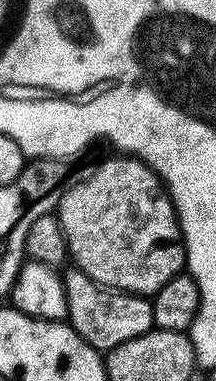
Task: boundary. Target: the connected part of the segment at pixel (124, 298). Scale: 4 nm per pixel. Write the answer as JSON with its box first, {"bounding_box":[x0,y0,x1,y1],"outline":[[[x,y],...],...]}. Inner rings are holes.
{"bounding_box":[62,267,155,351],"outline":[[[70,267],[62,278],[68,299],[68,323],[93,349],[109,351],[155,328],[154,306],[145,296],[97,285],[80,268]],[[70,269],[70,270],[69,270]]]}

